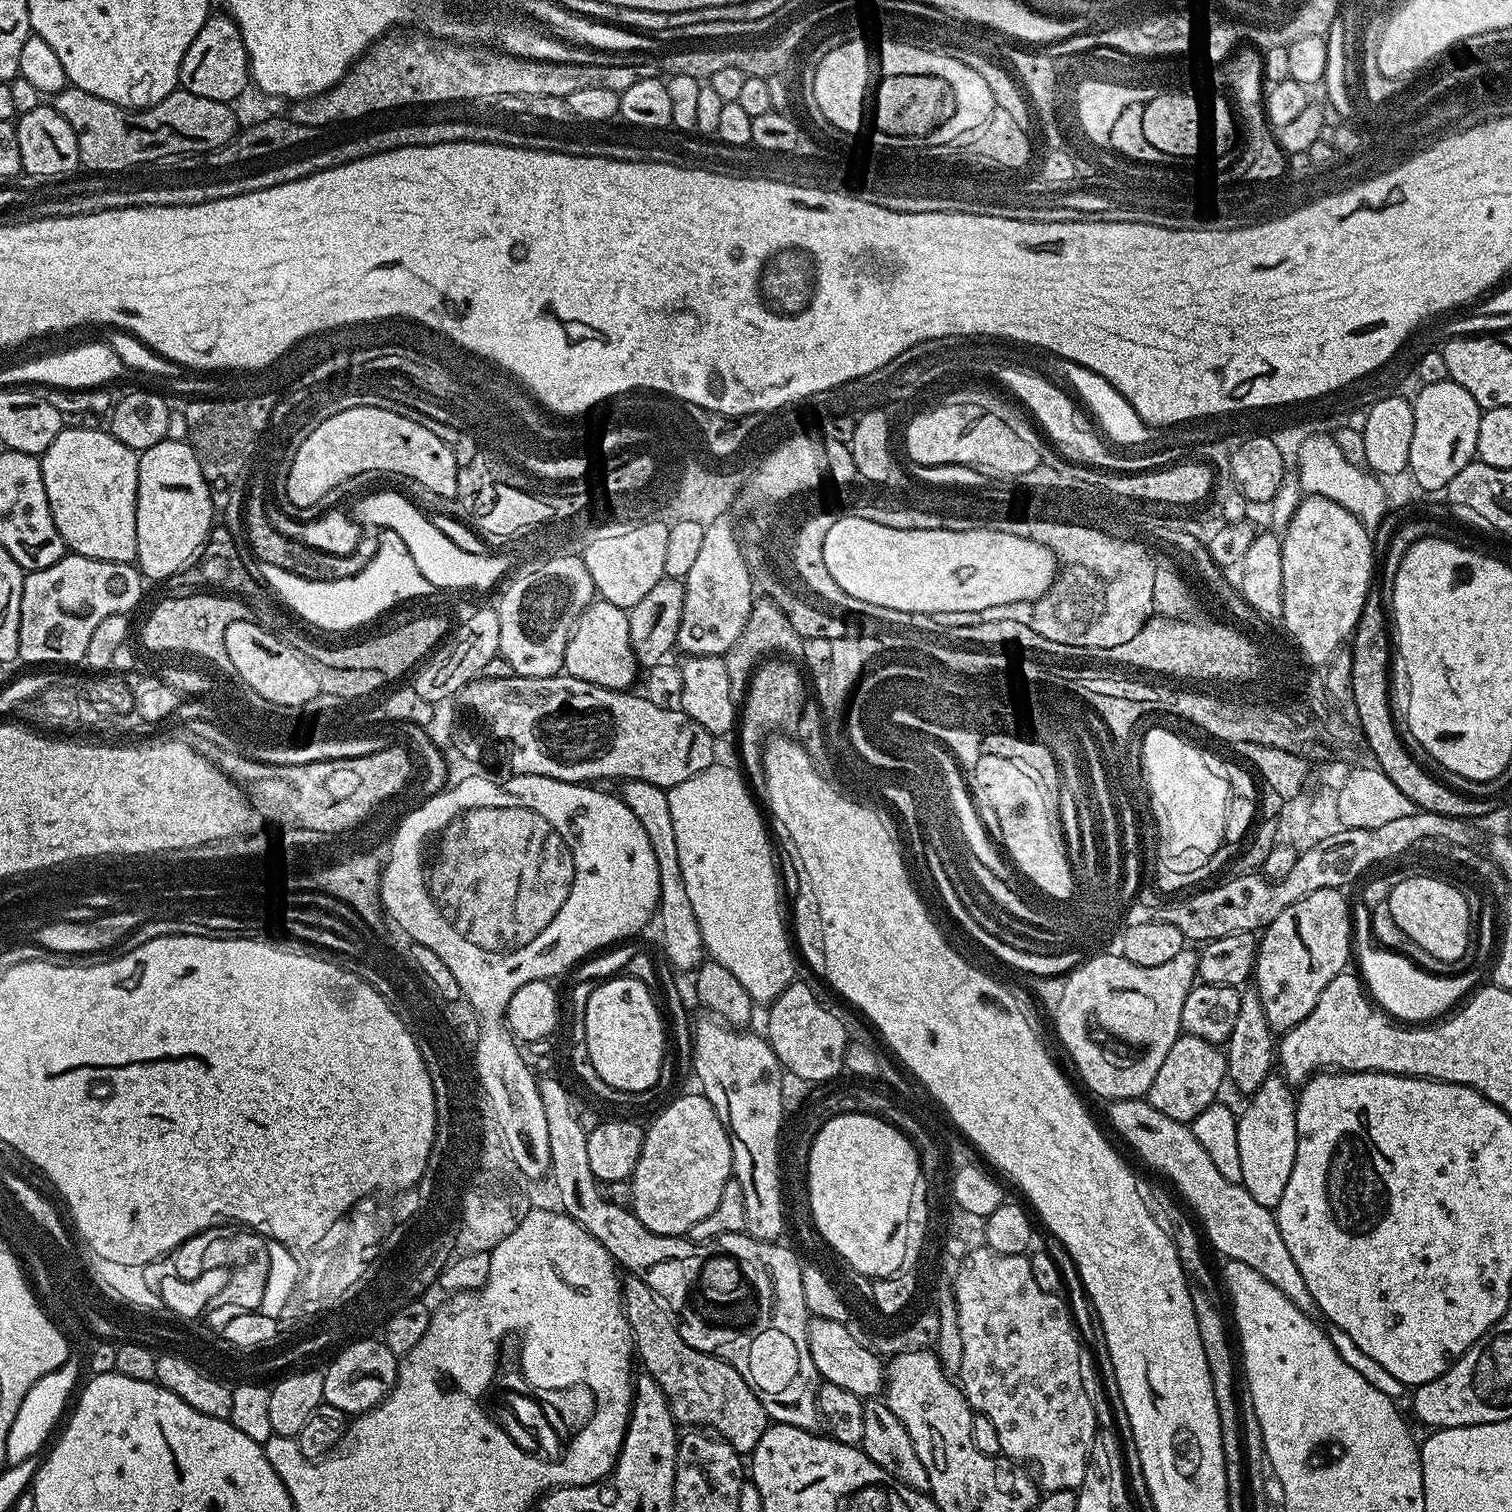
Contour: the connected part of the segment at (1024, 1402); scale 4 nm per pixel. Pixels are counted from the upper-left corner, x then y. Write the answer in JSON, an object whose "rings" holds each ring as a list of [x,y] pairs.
{"rings":[[[983,1246],[974,1249],[972,1253],[959,1261],[960,1268],[954,1275],[954,1285],[957,1300],[958,1326],[962,1334],[962,1364],[958,1373],[958,1383],[964,1390],[964,1397],[968,1399],[968,1405],[973,1413],[980,1413],[994,1424],[998,1432],[998,1440],[1001,1443],[1000,1451],[1007,1459],[1017,1462],[1027,1462],[1029,1465],[1036,1464],[1040,1471],[1038,1484],[1045,1493],[1054,1491],[1070,1491],[1079,1489],[1080,1483],[1086,1478],[1086,1470],[1090,1463],[1088,1455],[1092,1452],[1092,1444],[1097,1443],[1098,1429],[1096,1427],[1096,1415],[1094,1406],[1090,1406],[1090,1398],[1093,1393],[1084,1385],[1084,1364],[1080,1361],[1080,1344],[1082,1348],[1082,1337],[1076,1331],[1076,1322],[1072,1318],[1072,1310],[1057,1293],[1047,1292],[1034,1282],[1034,1274],[1030,1270],[1028,1256],[1021,1254],[998,1254],[993,1248]]]}

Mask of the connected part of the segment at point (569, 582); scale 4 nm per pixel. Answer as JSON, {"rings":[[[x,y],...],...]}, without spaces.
{"rings":[[[580,556],[556,557],[533,572],[525,572],[517,580],[508,584],[509,588],[500,596],[498,622],[500,623],[499,655],[510,662],[513,673],[530,678],[546,678],[557,675],[564,667],[566,642],[570,642],[572,631],[576,629],[578,618],[597,599],[594,578],[586,570]]]}

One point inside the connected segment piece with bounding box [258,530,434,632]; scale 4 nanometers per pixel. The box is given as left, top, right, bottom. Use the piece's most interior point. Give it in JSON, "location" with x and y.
{"location":[391,574]}

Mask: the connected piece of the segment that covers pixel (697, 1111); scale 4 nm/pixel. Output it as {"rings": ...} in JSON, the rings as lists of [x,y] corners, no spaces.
{"rings":[[[702,1094],[696,1096],[680,1096],[652,1125],[647,1125],[644,1133],[642,1154],[632,1171],[632,1203],[630,1211],[636,1215],[638,1222],[646,1226],[646,1230],[654,1230],[654,1234],[663,1236],[682,1236],[691,1233],[693,1226],[702,1222],[714,1206],[718,1206],[718,1198],[722,1198],[722,1190],[728,1180],[733,1179],[732,1171],[732,1138],[725,1121],[718,1113],[717,1105],[711,1104]]]}

